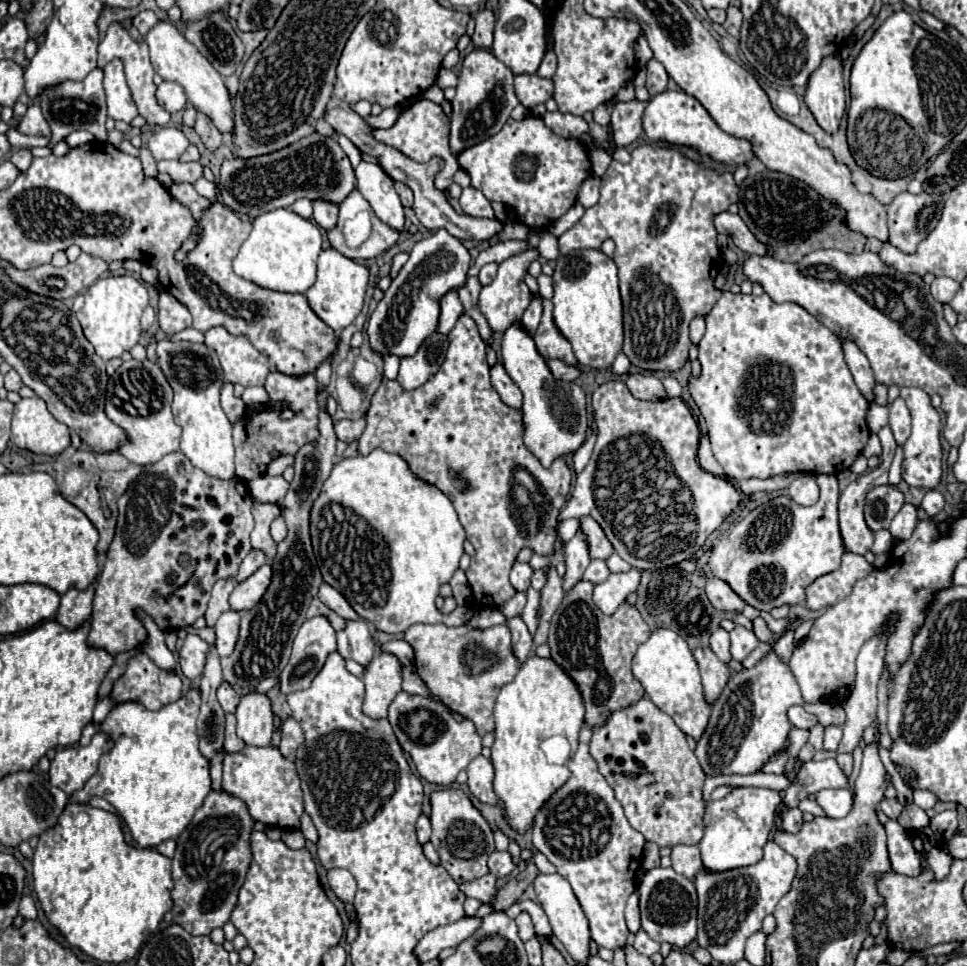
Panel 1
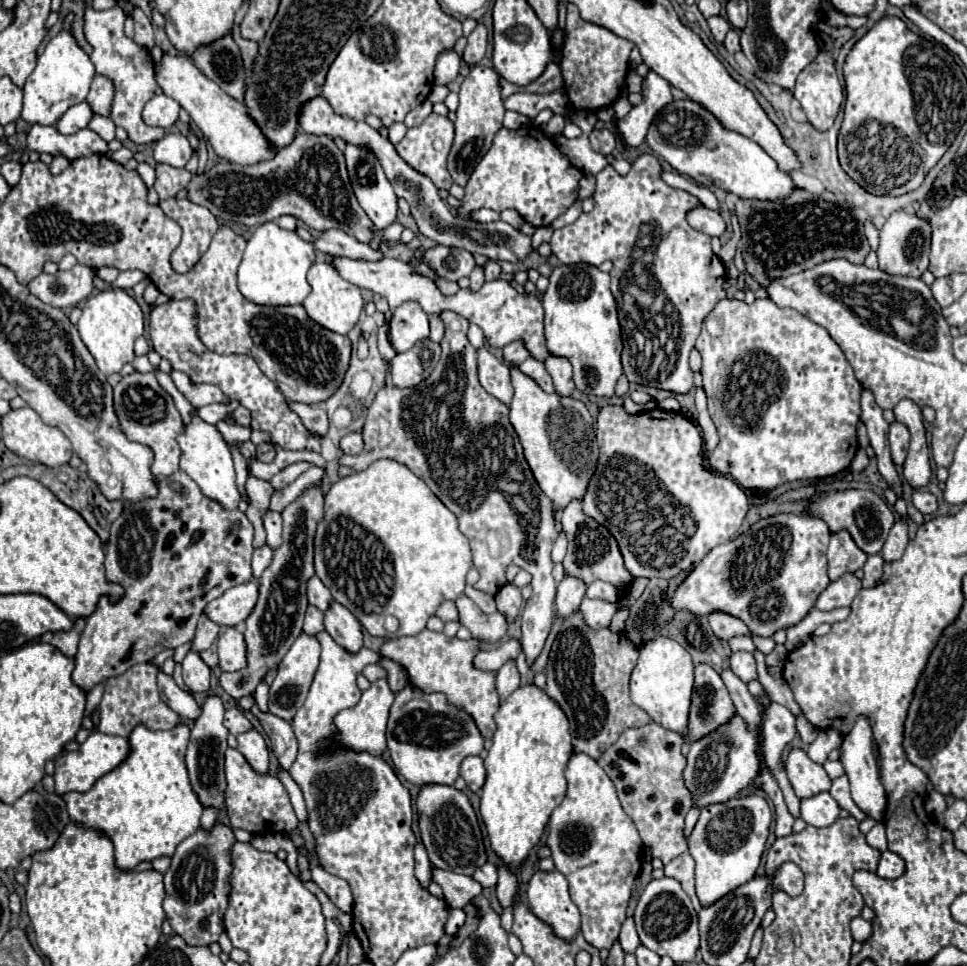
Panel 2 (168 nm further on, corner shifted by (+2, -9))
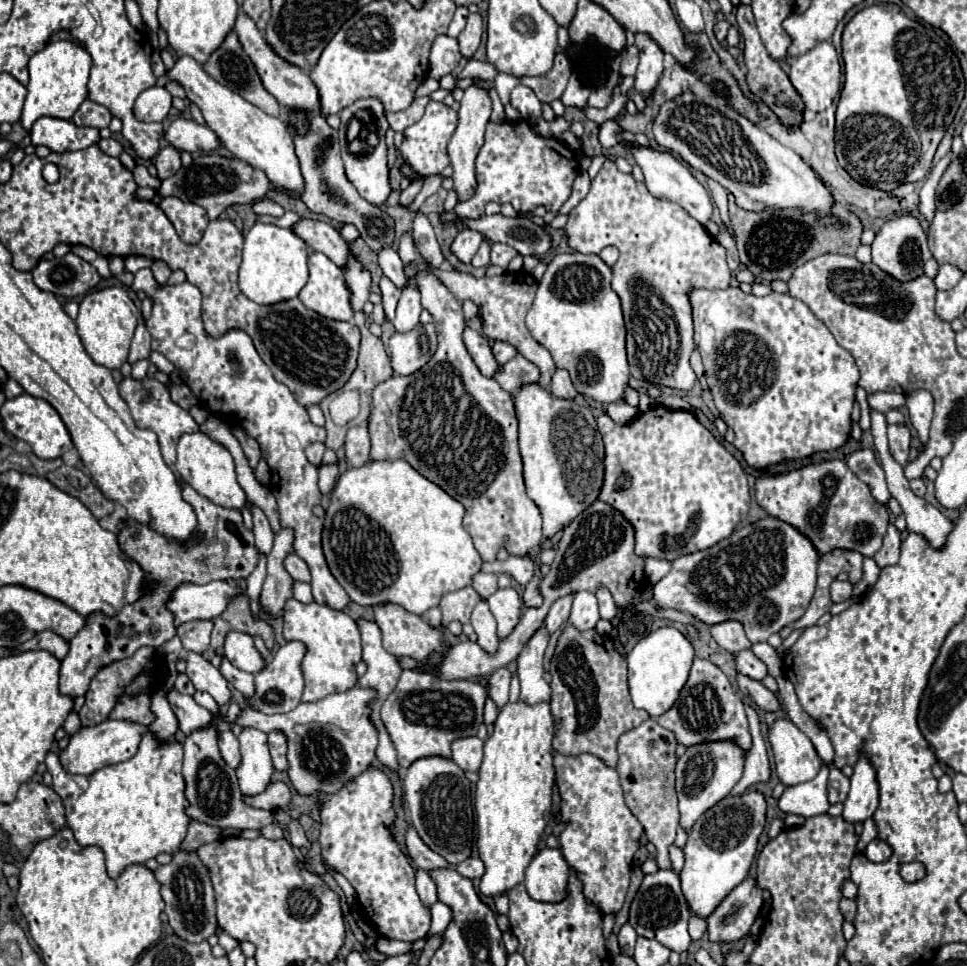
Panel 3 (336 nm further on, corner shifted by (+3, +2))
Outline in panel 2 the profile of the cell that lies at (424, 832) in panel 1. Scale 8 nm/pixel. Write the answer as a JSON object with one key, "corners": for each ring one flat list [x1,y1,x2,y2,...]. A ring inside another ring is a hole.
{"corners":[[416,843,416,847,414,847,414,857,416,857,416,877,420,879,422,887,428,887,432,863,430,863,428,853,426,853,426,849,424,849,422,843]]}

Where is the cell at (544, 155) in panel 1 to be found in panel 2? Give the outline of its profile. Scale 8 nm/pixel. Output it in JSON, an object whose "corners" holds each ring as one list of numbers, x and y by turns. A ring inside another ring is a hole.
{"corners":[[534,125,518,131,502,127,496,133,490,151,474,167,466,183,460,213,468,215,480,207,488,207,498,213,504,209,516,209,532,227,546,227,578,199,578,181,582,177,584,173,570,163,570,159,554,145,552,139,548,139,548,135,542,133,542,129]]}

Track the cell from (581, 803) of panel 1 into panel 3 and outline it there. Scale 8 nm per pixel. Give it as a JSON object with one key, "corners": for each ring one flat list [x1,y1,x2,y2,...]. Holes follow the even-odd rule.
{"corners":[[557,752,553,766,561,792,561,818,567,822,567,828,559,836,561,852,581,878,587,900,595,902,603,914,619,912,629,888,629,870,633,854,639,848,643,826,623,800,615,768,605,766,593,754,563,756]]}

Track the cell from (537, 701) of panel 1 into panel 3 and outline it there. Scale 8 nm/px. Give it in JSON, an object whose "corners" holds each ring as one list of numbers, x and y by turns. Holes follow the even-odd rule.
{"corners":[[525,702,505,704,495,720,493,734,485,740,485,758,479,768,479,782,475,790,475,814,477,814,477,848,479,858,485,864,485,874,479,882,479,892,483,896,495,898,507,894,511,888,523,882,527,864,537,852,539,838,551,818,551,792,555,782,553,768,553,716,549,704,529,706]]}

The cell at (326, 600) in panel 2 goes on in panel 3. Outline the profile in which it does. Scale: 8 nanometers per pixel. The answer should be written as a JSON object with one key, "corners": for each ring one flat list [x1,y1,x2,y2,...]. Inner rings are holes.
{"corners":[[289,554,283,562,285,570,291,574,293,580,301,580,301,582,309,582,311,580,311,574,309,574,309,568,307,564,297,556,297,554]]}

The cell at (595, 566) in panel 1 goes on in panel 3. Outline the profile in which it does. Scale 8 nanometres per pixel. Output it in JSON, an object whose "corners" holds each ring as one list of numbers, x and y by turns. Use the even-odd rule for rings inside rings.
{"corners":[[599,588,597,590,597,602,599,602,599,614,603,620,613,620,615,614,617,614,617,606,613,602,613,596,609,594,609,590,605,588]]}

